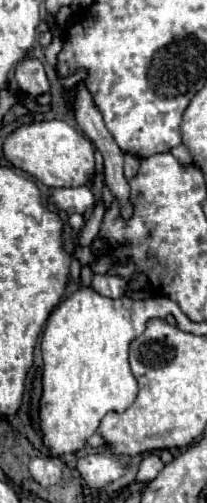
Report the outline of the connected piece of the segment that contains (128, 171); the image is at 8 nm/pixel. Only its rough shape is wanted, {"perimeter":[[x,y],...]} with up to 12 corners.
{"perimeter":[[125,155],[125,177],[133,179],[139,171],[141,159]]}

